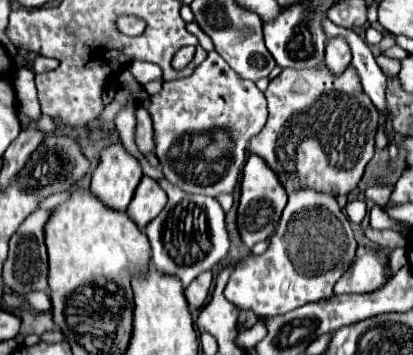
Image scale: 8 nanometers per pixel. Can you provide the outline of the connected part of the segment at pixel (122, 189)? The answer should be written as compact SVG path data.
M116 142L100 152L100 162L92 170L90 190L106 206L124 212L140 178L142 166L138 158L134 158L122 142Z

